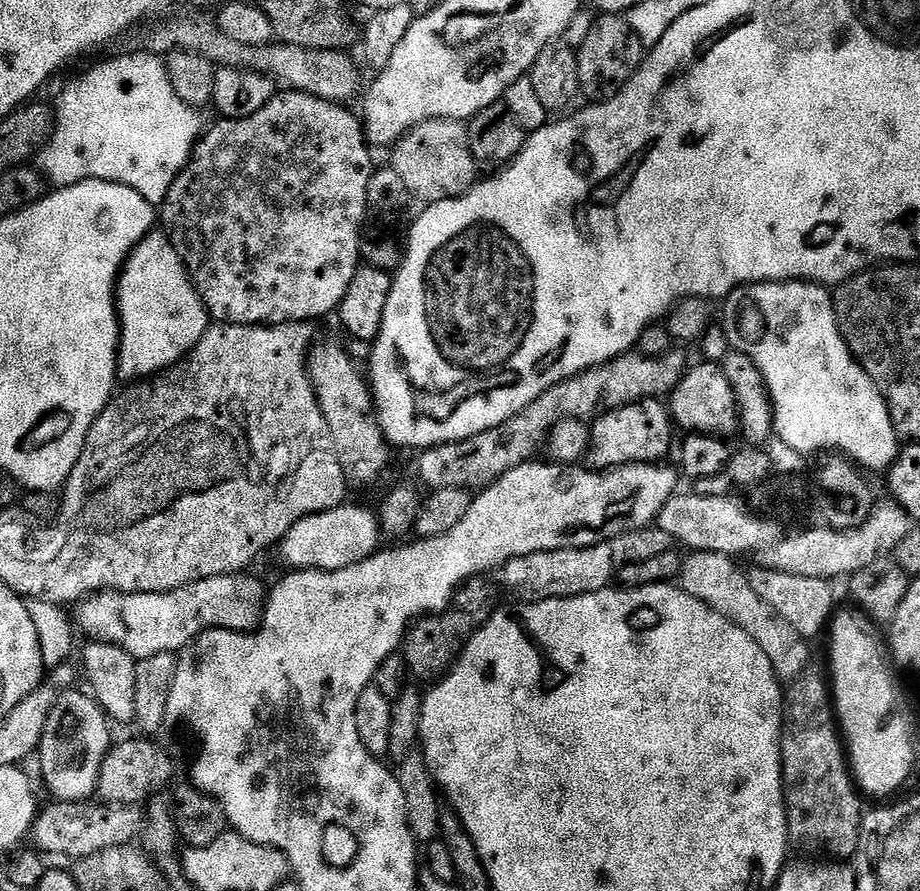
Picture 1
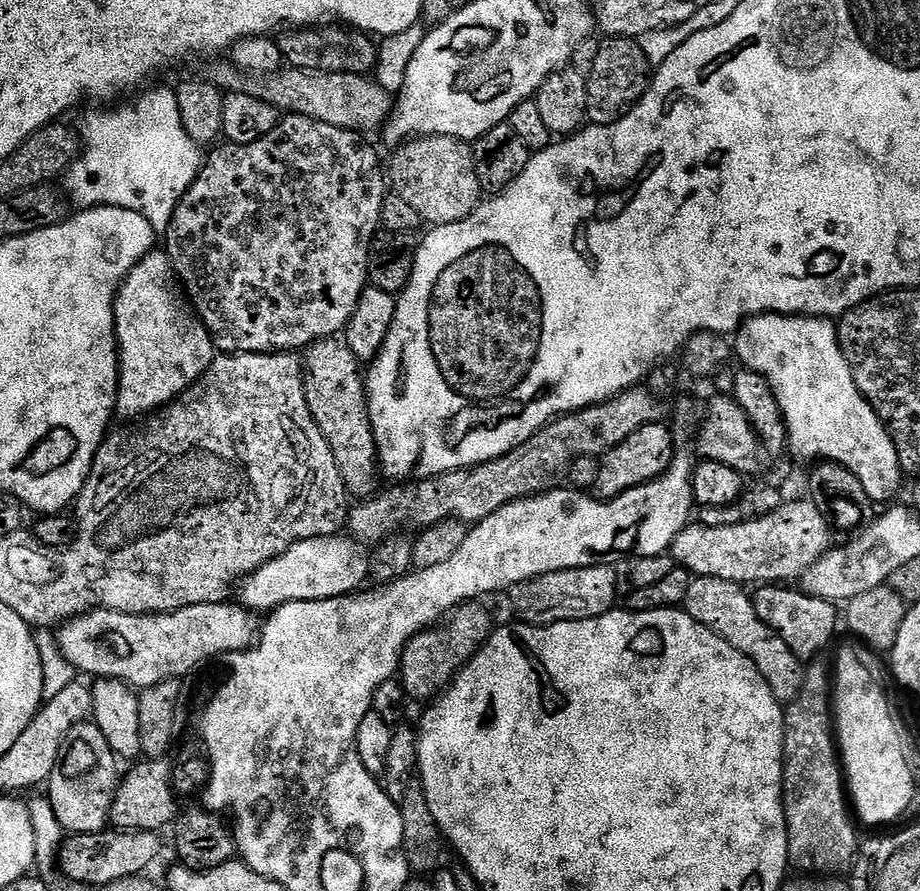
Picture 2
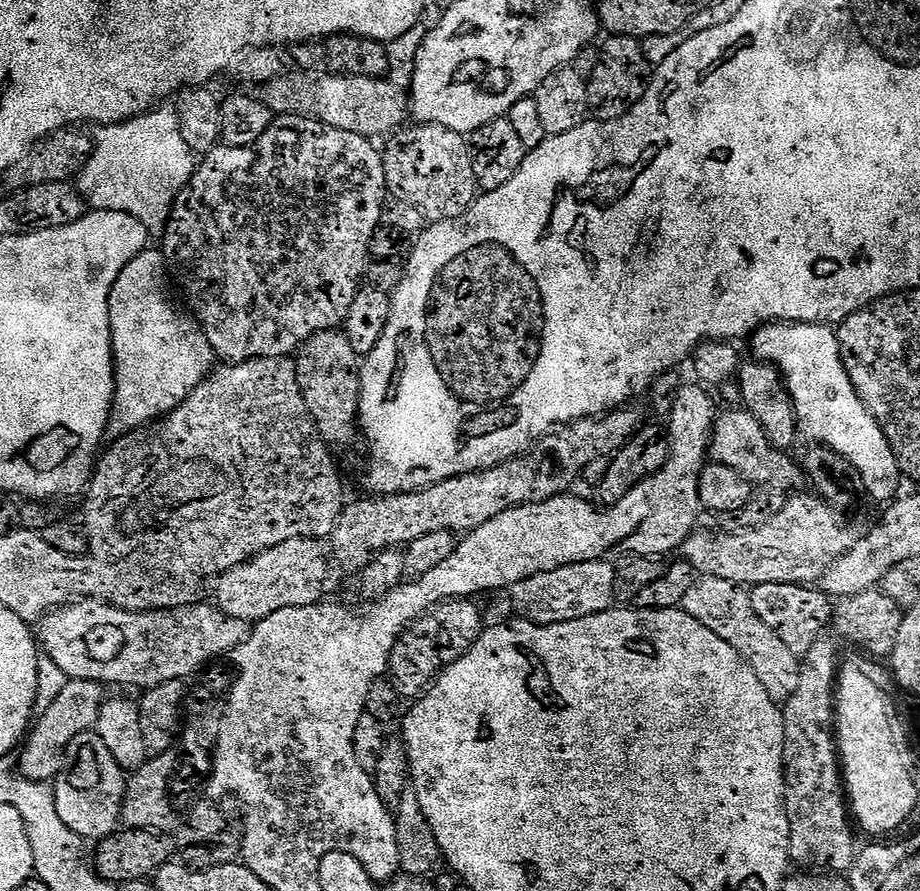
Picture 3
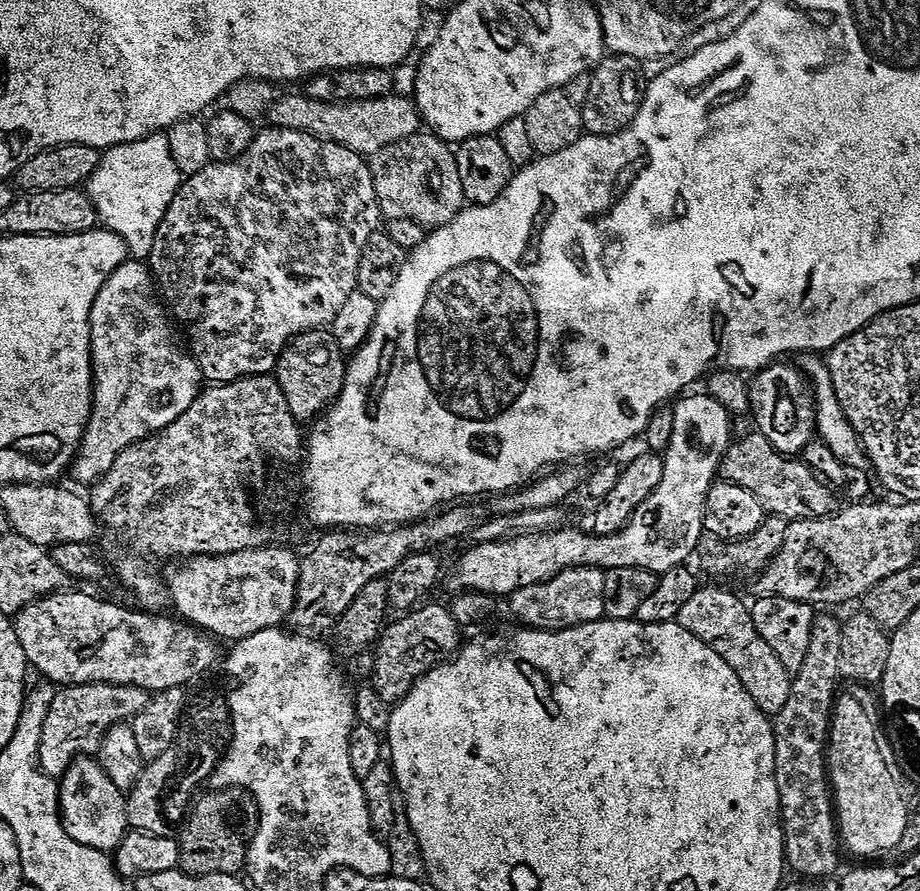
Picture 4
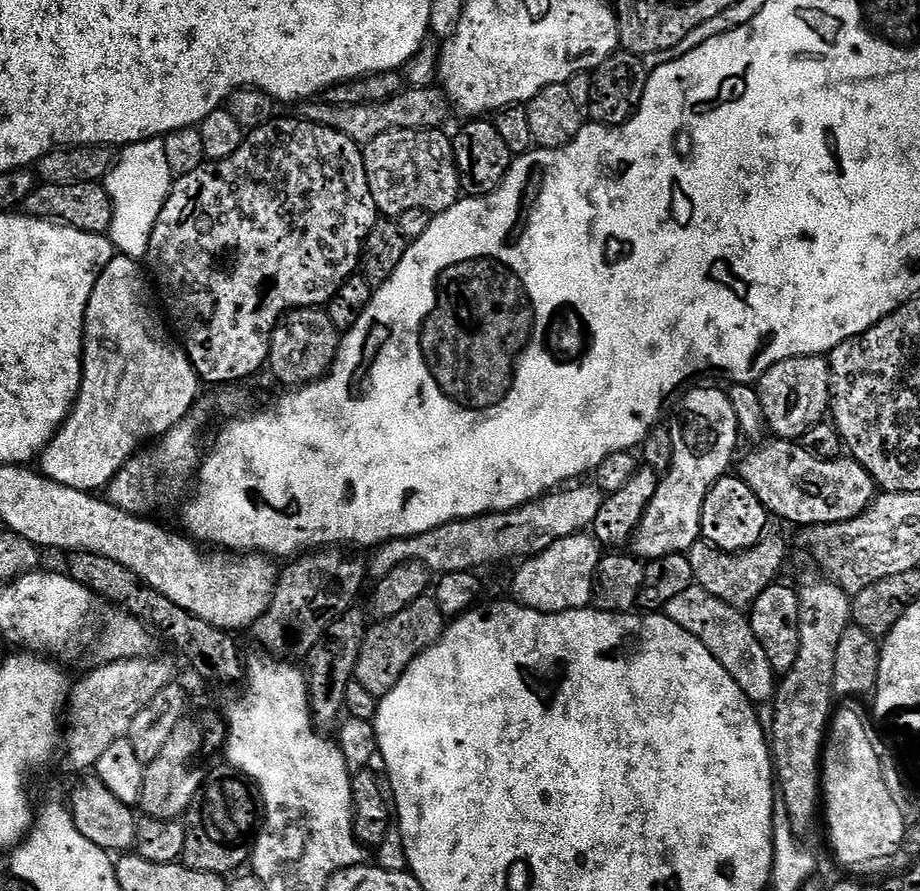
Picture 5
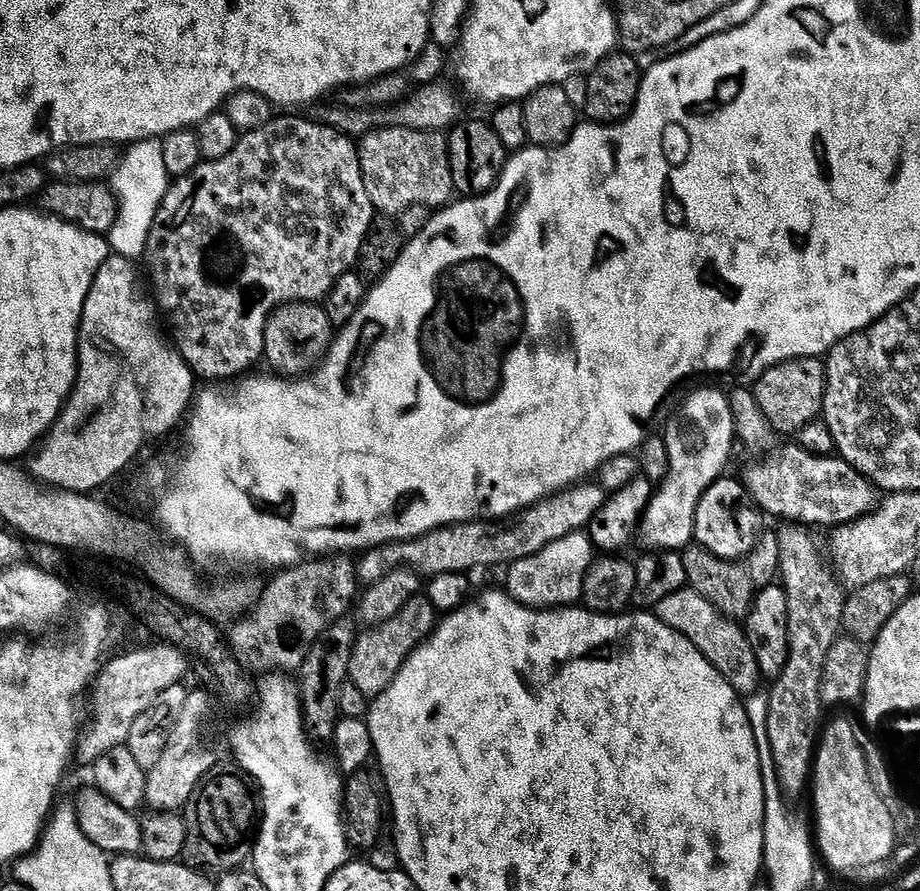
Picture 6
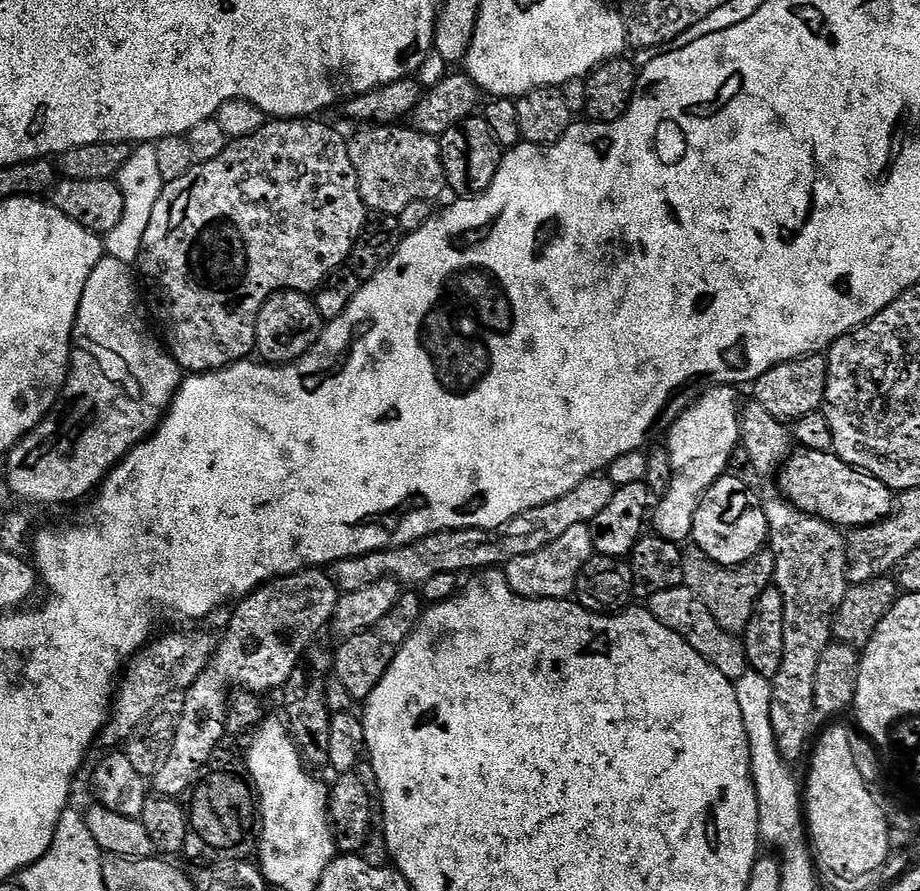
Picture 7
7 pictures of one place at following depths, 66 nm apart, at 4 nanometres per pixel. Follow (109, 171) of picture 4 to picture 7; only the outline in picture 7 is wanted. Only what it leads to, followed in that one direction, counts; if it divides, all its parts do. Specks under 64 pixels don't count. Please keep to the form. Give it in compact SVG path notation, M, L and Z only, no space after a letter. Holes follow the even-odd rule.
M151 143L133 147L130 162L122 166L118 177L118 196L122 201L122 215L117 219L116 228L103 237L104 251L107 255L118 258L118 262L129 266L139 261L142 238L146 234L146 226L150 224L154 202L158 202L164 186L162 173L158 170L155 147Z

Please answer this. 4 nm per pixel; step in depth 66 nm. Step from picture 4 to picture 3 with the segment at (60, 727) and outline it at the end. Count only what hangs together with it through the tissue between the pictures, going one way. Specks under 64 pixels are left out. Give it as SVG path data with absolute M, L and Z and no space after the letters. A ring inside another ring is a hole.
M69 680L68 685L58 694L58 698L50 702L50 710L46 710L46 714L42 714L35 721L36 729L33 732L31 729L27 733L26 743L18 756L20 770L26 774L60 772L66 758L66 746L70 746L70 742L78 738L78 734L95 729L98 714L106 699L104 692L106 692L105 685L99 680Z

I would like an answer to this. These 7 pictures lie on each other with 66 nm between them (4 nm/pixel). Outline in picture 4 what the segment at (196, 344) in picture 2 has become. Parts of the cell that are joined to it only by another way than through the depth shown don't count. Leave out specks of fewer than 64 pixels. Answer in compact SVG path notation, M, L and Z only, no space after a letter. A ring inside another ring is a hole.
M129 258L129 259L125 260L124 264L115 268L114 271L110 274L110 278L108 279L108 281L106 281L104 283L104 285L102 286L102 290L98 294L98 298L96 299L96 305L93 306L93 308L92 308L92 323L91 323L91 325L92 325L92 362L94 365L94 403L90 409L90 415L88 417L88 425L86 426L86 430L84 431L84 437L82 438L82 442L80 443L80 447L79 447L79 449L78 449L78 451L77 451L77 453L70 465L70 476L71 476L71 472L72 472L73 478L76 479L77 482L80 484L88 484L87 486L95 485L96 481L103 478L103 476L105 476L105 474L110 470L110 466L112 466L114 464L117 457L119 457L121 455L121 453L123 453L125 451L125 449L129 448L130 445L135 444L136 441L138 441L138 440L145 439L145 437L147 437L149 434L155 433L157 430L159 430L161 428L167 428L168 425L173 424L175 422L175 420L177 420L177 418L180 417L180 415L182 414L182 412L184 410L185 405L188 404L188 402L190 400L190 392L187 392L186 389L180 388L176 392L176 380L178 383L184 384L187 382L187 380L196 380L200 376L199 362L196 361L195 358L192 357L191 354L188 353L187 350L184 349L183 346L180 345L178 341L176 341L176 336L174 333L172 333L173 321L170 319L170 316L169 316L170 321L168 321L168 316L166 313L164 313L163 306L160 305L158 301L156 301L156 296L158 297L158 288L157 288L157 285L154 283L154 276L153 276L153 273L150 271L149 265L147 268L147 266L144 265L142 261L135 260L135 258Z

